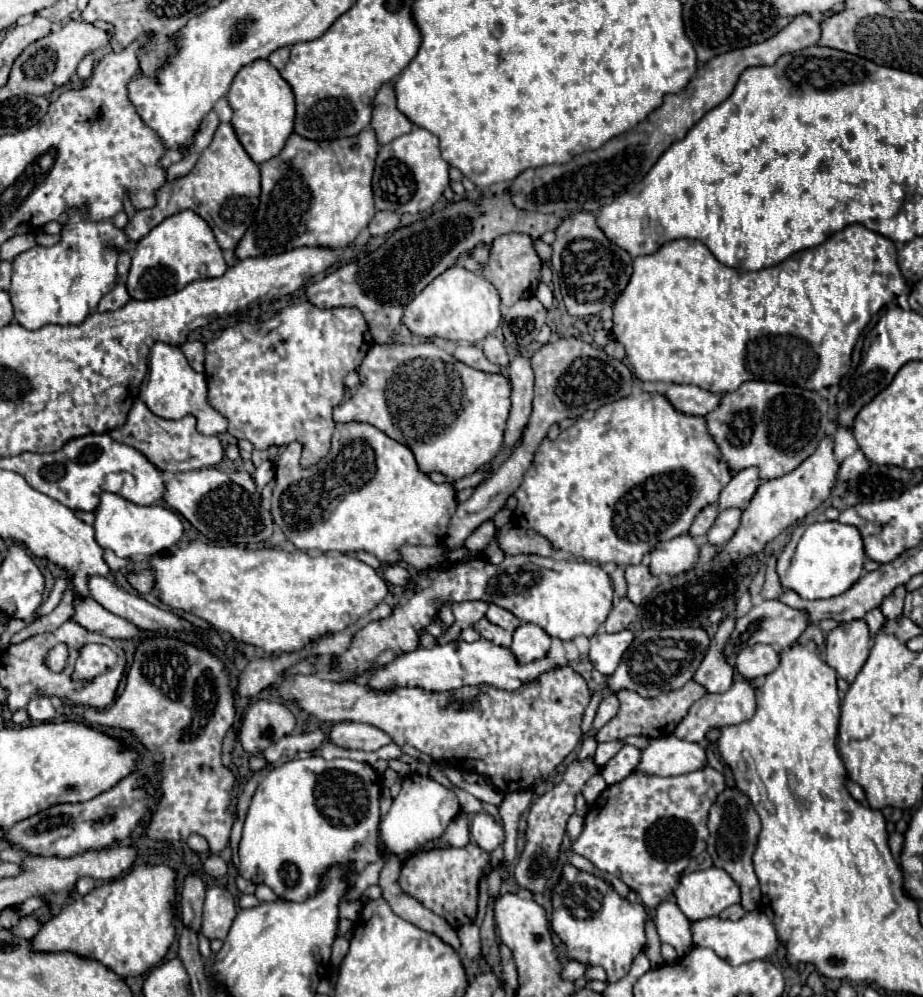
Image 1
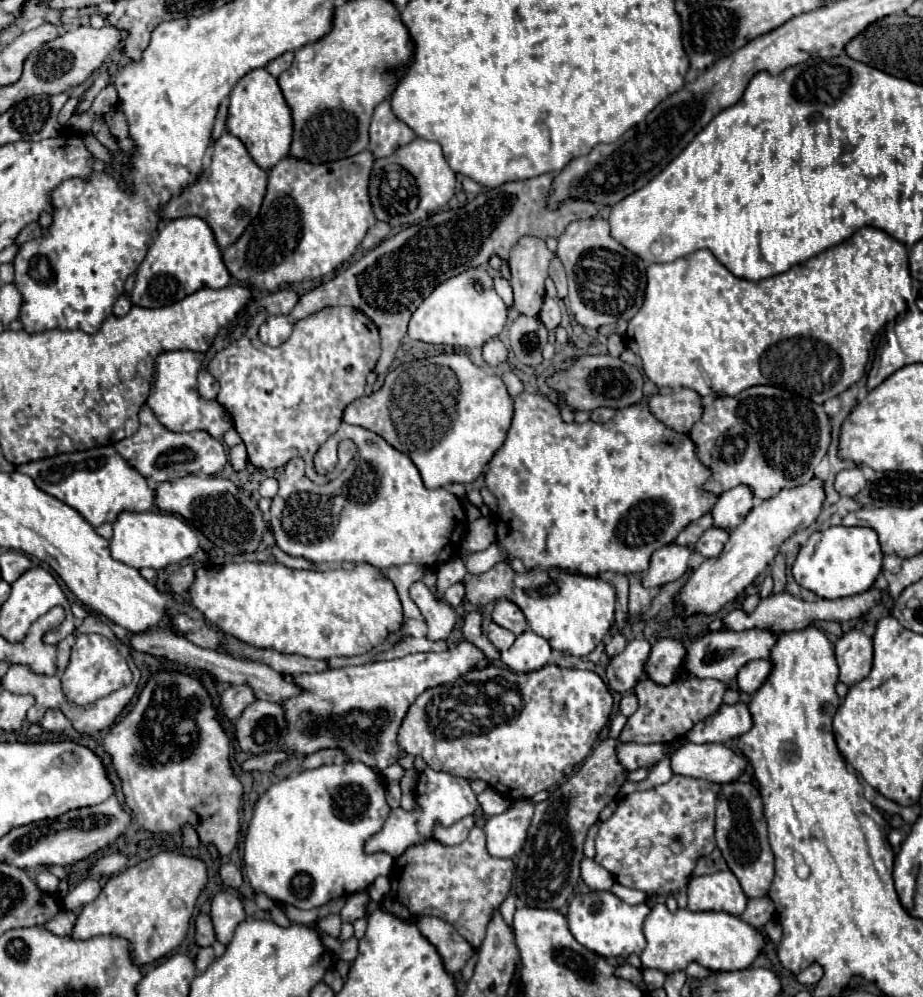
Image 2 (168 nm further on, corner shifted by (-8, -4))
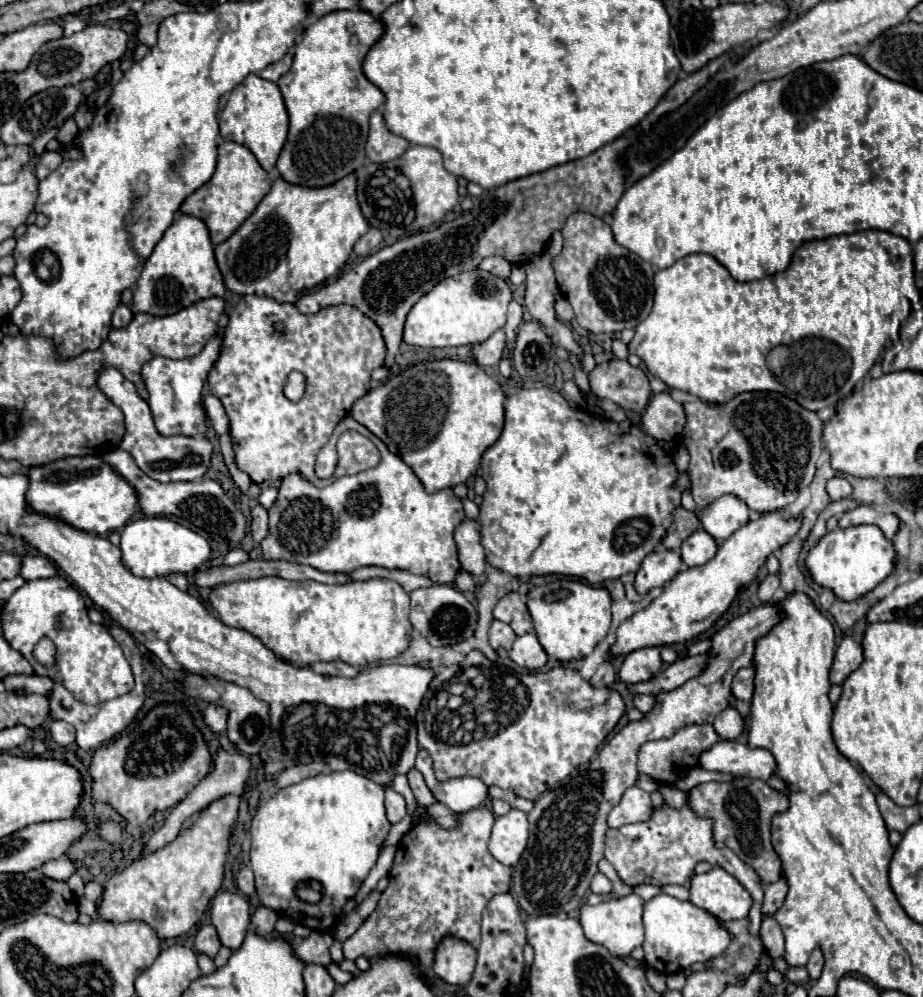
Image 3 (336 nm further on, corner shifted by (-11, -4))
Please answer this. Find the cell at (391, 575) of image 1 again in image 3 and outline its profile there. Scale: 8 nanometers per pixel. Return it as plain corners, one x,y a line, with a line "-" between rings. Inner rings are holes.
432,585
428,589
414,589
410,593
412,611
410,611
410,623
412,627
428,639
430,645
456,645
468,637
474,635
478,613
474,605
452,585

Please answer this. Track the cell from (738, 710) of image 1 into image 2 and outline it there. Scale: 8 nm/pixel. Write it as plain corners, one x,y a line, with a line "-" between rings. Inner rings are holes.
745,703
737,705
721,705
721,709
705,719
705,727
701,729
701,721
687,733
687,739
693,743
725,743
733,737
747,733
753,725
751,713

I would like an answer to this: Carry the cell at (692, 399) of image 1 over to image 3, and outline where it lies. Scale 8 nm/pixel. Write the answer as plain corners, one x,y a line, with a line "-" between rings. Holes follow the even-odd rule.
668,393
652,395
652,399
646,407
646,413
642,415
640,425
654,439
662,441
664,433
670,439
674,439
684,431
684,425
686,425
684,405
674,401

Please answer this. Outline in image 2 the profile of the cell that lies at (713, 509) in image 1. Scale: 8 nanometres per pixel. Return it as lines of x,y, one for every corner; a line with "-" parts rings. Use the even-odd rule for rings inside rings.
705,513
703,517
699,517
697,521
693,521
693,523
689,523
677,537
675,537
675,541
673,543
677,543
677,545
683,545
683,547
693,547
695,543
697,543
697,539
701,537
701,533
705,531
705,529
709,529
713,525
713,519
711,519
711,515
709,513

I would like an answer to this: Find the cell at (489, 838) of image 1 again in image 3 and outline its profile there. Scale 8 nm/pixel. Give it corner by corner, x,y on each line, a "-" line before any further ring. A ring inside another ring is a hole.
510,809
506,815
496,817
488,851
504,865
516,865
524,853
529,839
528,815
520,809

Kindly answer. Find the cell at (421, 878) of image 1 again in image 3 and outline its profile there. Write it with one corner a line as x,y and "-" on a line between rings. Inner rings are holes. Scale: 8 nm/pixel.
478,807
458,815
458,819
460,827
450,831
424,819
400,839
394,867
388,875
390,883
376,911
344,941
346,959
400,953
416,959
420,969
428,971
436,943
444,935
454,935
478,949
482,911
496,893
510,889
512,869
496,861
488,851
488,837
494,825
492,811

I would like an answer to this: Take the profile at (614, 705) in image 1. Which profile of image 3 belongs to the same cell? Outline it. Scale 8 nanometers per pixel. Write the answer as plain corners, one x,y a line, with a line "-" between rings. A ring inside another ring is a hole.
634,695
634,707
642,713
648,713
654,705
654,697
652,695

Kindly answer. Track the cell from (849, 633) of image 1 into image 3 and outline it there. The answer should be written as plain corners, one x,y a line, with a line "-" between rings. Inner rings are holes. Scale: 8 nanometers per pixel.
844,637
836,649
834,665
830,671
830,681
842,683
848,677
848,673
852,673
852,669
860,667
860,661
864,661
862,645
856,643
852,637

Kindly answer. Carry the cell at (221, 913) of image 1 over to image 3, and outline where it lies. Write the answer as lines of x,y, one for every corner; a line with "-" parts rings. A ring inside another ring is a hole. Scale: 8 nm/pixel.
228,891
218,893
212,901
210,917
222,945
226,945
232,951
238,949
244,941
244,935
250,923
250,905
246,897
240,893
228,893

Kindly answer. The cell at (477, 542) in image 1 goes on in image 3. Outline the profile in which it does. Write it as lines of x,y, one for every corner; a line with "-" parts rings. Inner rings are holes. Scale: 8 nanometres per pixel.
468,519
462,521
454,531
454,539
458,545
458,559
460,559
462,569
472,575
482,575
484,565
486,565
486,555
480,543
478,523
468,521

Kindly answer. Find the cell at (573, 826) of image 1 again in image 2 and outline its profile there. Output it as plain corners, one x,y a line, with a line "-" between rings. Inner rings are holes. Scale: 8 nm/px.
583,859
583,863
581,863
581,877
583,877
585,885
593,893
595,891
609,891
611,885
615,883
611,873
605,867
601,867
599,863
595,863
593,859

